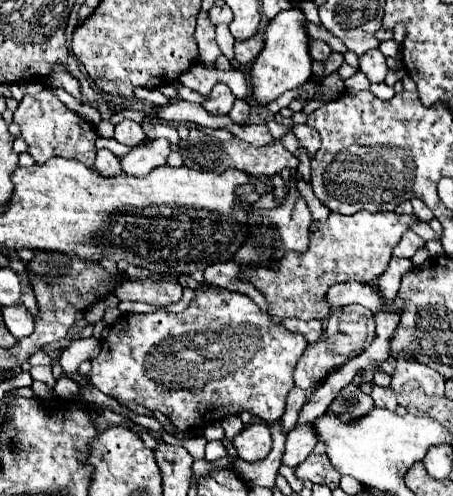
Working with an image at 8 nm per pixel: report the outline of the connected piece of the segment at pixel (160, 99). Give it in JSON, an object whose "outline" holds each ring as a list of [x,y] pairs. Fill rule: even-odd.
{"outline":[[[137,87],[134,91],[134,95],[136,99],[145,101],[145,103],[153,104],[155,106],[162,106],[170,102],[170,100],[156,88],[147,89]]]}

